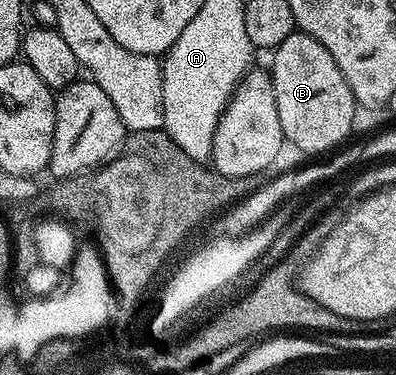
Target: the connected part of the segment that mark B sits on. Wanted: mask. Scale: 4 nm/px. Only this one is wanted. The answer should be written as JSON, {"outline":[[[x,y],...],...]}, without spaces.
{"outline":[[[294,32],[282,40],[271,58],[274,100],[278,100],[278,120],[285,139],[308,154],[335,151],[335,146],[351,132],[358,107],[338,64],[334,64],[334,56],[310,35]]]}

